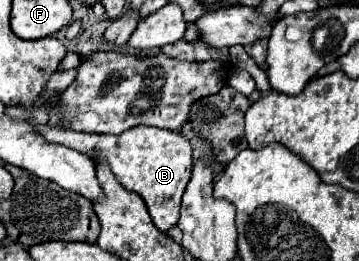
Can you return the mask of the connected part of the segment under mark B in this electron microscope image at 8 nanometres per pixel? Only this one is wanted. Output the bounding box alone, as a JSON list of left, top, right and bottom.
[77,125,191,231]

